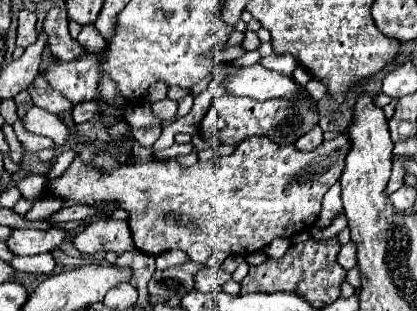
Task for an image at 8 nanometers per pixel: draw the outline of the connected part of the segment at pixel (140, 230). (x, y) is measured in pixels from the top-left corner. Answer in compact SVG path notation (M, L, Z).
M340 133L332 141L322 141L322 145L310 153L302 153L294 145L278 145L268 137L250 137L248 141L242 141L230 157L212 157L210 161L198 161L192 167L182 167L178 161L144 161L122 163L112 171L100 171L76 155L62 177L48 181L44 197L62 199L62 207L80 203L96 207L118 205L128 211L134 245L142 253L160 255L164 251L180 249L190 257L190 261L206 263L218 249L230 255L256 253L276 237L290 239L292 235L312 227L318 219L324 193L342 175L348 151L350 139L346 133Z

